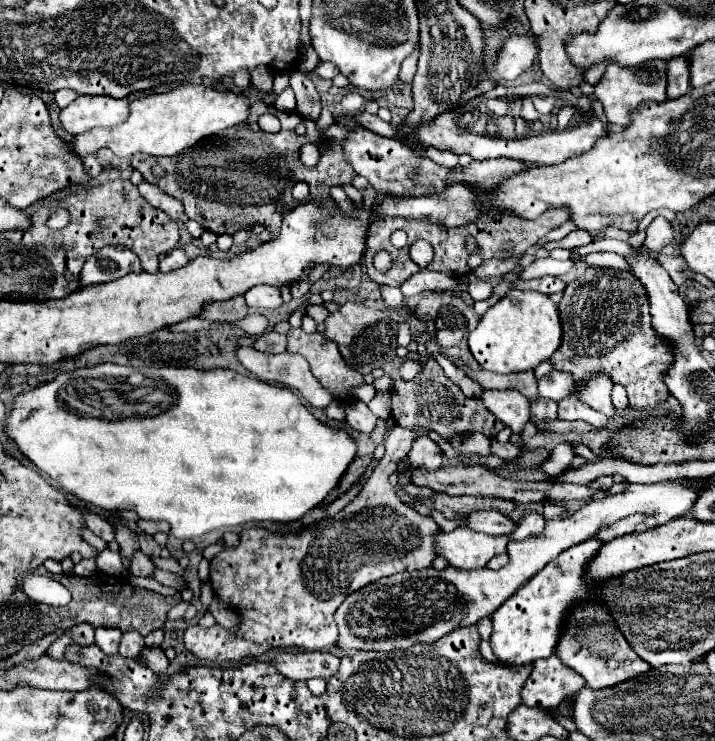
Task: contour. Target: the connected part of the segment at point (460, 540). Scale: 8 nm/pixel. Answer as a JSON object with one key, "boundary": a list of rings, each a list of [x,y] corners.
{"boundary":[[[457,528],[453,532],[441,532],[437,536],[437,552],[455,568],[475,570],[485,568],[493,556],[505,554],[507,542],[507,536],[493,538],[469,528]]]}

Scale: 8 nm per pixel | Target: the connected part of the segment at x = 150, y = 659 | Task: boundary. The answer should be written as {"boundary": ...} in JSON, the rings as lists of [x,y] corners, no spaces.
{"boundary":[[[159,646],[143,648],[141,656],[147,660],[147,666],[149,666],[155,674],[163,674],[163,672],[167,670],[167,666],[169,666],[169,660],[167,660],[163,648],[159,648]]]}

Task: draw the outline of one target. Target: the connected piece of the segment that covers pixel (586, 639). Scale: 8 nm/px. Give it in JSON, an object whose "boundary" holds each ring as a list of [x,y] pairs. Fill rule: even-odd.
{"boundary":[[[587,604],[571,612],[565,626],[565,636],[561,636],[561,644],[557,646],[555,654],[563,660],[563,664],[577,670],[591,690],[613,688],[649,670],[649,664],[645,664],[645,660],[641,660],[629,648],[629,644],[617,630],[611,614],[599,604]]]}

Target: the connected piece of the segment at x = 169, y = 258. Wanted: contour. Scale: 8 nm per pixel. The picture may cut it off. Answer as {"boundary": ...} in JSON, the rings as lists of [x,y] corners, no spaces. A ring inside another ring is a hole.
{"boundary":[[[175,248],[171,250],[163,260],[161,260],[161,268],[183,268],[189,262],[189,256],[183,248]]]}

